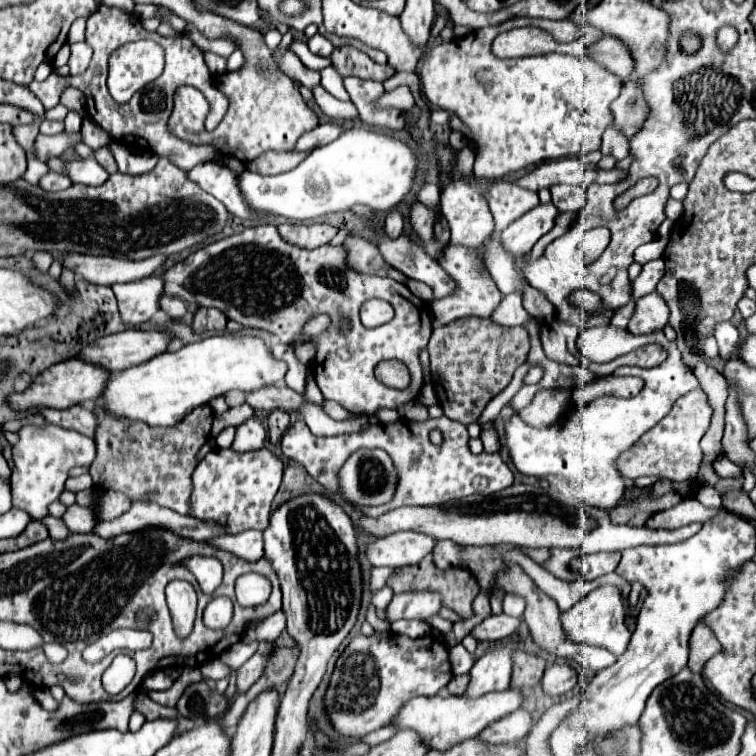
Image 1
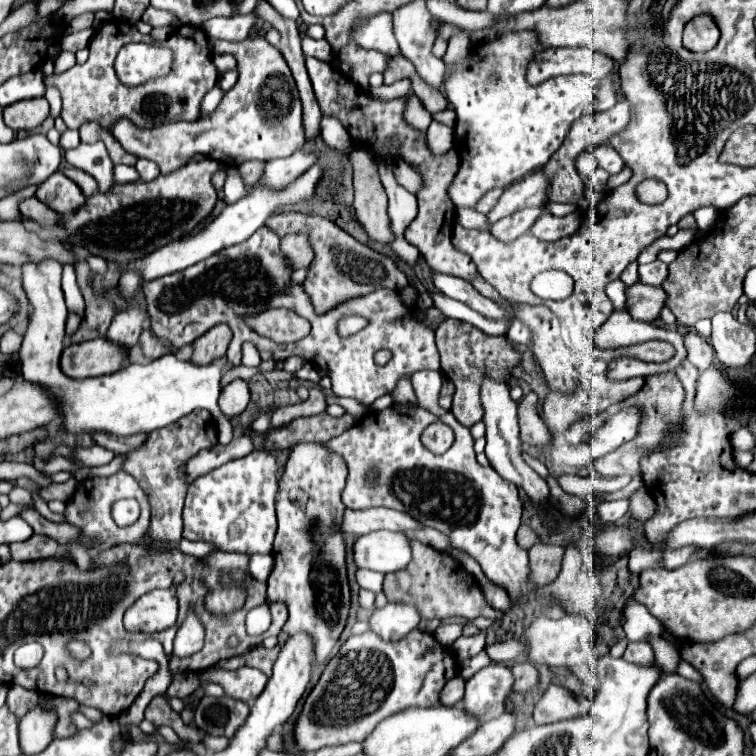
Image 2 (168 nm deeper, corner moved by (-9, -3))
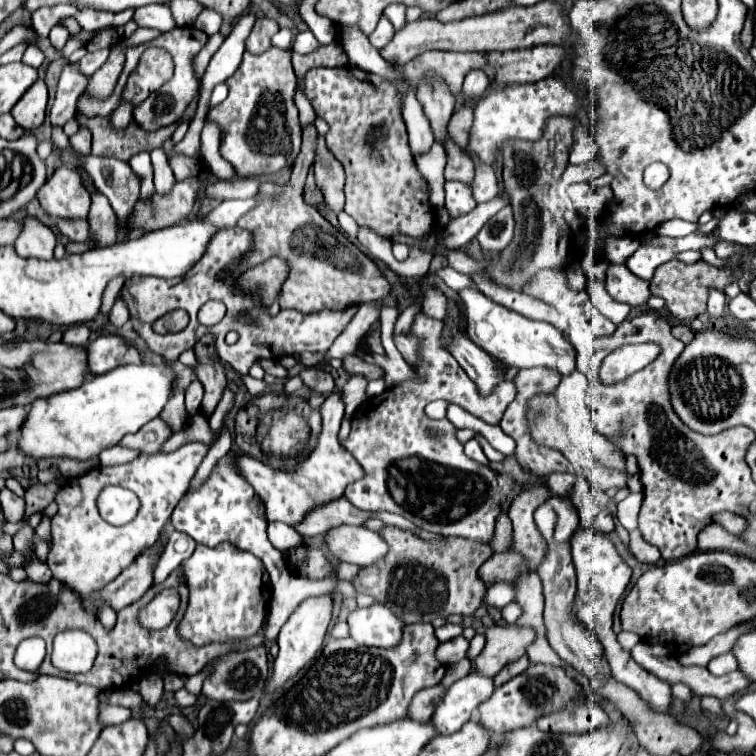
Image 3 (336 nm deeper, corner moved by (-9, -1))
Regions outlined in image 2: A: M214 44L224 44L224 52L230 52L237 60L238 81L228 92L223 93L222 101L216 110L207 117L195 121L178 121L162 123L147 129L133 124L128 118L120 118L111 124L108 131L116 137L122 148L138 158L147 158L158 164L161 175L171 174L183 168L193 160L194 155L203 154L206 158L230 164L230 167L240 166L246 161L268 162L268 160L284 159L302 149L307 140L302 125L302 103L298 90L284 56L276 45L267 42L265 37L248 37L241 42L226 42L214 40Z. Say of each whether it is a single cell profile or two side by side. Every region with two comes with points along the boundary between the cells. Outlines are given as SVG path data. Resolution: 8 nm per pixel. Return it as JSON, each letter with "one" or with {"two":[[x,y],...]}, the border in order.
{"A":"one"}

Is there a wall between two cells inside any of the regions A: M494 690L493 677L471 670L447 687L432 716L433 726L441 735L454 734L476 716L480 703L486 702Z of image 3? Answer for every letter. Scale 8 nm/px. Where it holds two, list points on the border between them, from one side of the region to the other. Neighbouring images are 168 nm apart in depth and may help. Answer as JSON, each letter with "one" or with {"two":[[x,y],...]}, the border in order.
{"A":"one"}

